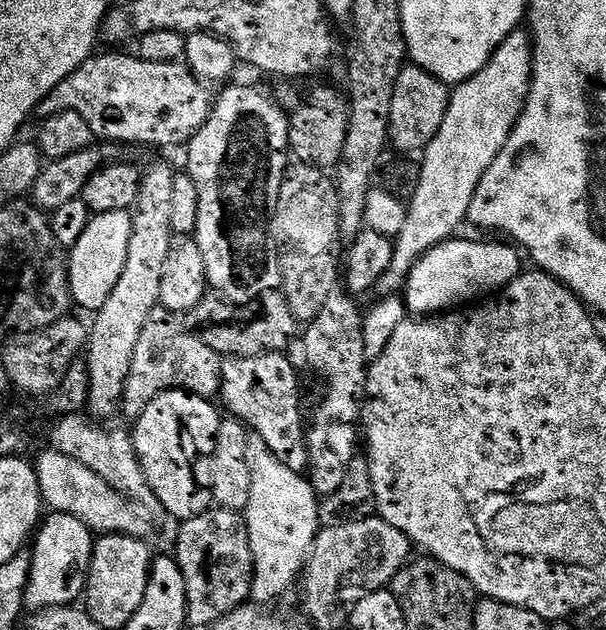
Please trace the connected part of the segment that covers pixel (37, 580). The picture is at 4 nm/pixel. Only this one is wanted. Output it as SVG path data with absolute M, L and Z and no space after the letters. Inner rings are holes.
M54 512L49 516L50 519L47 517L41 523L32 542L34 559L26 585L26 606L30 608L69 606L77 603L83 597L86 577L90 571L90 557L96 541L90 527L81 518L71 514Z

